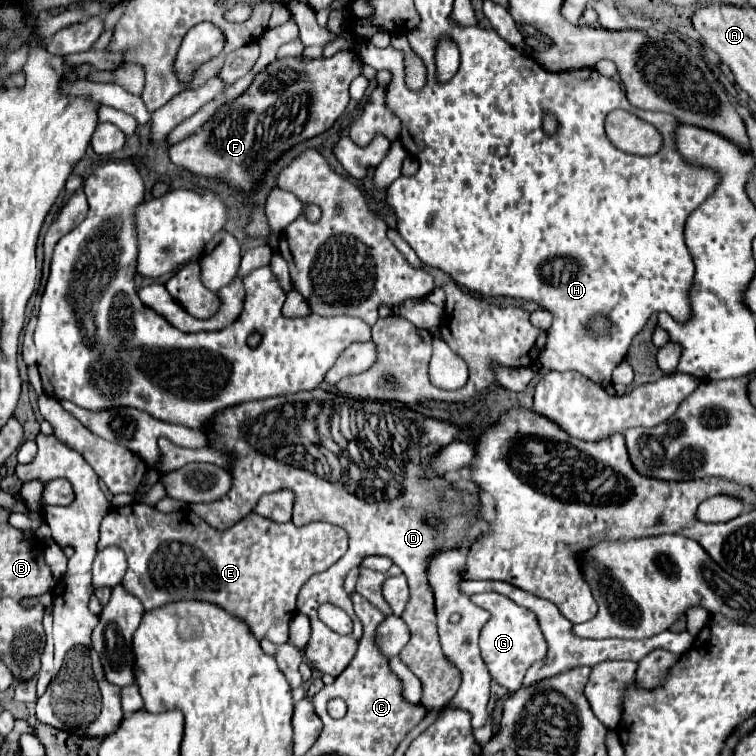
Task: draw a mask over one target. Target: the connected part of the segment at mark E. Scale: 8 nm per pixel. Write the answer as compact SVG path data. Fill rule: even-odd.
M136 502L122 508L112 508L110 514L106 514L106 518L102 520L98 550L104 550L108 546L118 546L124 550L128 558L124 588L142 602L146 612L156 610L168 602L204 600L246 622L256 640L268 638L274 644L284 644L288 640L288 624L296 612L294 606L298 590L312 574L326 570L348 550L348 536L340 526L326 522L314 522L296 528L290 522L274 524L258 514L248 514L232 528L220 532L208 526L190 510L158 514L158 510Z

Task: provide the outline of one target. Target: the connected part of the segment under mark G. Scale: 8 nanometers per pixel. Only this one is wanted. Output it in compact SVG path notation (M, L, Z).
M496 592L474 594L472 602L492 614L488 624L481 629L479 636L481 656L486 662L492 678L506 690L518 690L522 686L524 674L530 668L530 664L534 664L546 656L546 640L542 638L536 616L530 610L518 606L510 598L496 594Z

